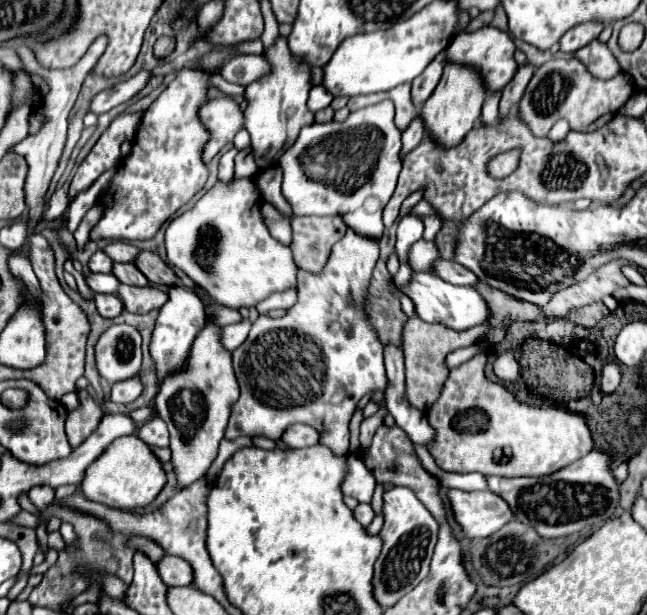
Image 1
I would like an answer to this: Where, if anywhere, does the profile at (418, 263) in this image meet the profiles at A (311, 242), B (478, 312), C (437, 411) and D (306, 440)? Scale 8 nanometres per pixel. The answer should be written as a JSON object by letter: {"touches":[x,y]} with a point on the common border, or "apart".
{"A":"apart","B":{"touches":[421,271]},"C":"apart","D":"apart"}

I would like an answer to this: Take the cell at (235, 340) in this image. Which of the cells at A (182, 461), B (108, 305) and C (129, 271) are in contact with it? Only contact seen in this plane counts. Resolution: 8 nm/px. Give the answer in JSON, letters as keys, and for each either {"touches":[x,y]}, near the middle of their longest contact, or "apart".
{"A":{"touches":[221,342]},"B":"apart","C":"apart"}

